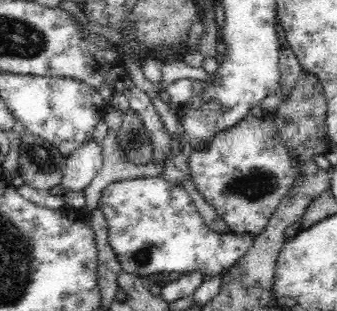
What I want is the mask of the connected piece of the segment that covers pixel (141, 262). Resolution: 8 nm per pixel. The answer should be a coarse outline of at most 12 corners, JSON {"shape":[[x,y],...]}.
{"shape":[[183,186],[99,198],[122,270],[226,275],[254,244],[205,225]]}

